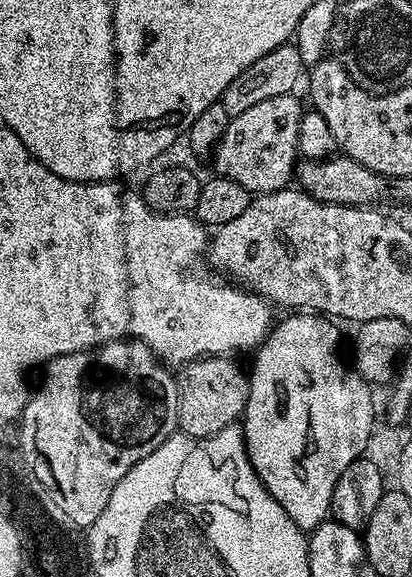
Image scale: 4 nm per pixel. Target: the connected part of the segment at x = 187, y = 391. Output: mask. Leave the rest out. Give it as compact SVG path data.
M229 355L199 357L180 370L177 377L177 428L180 432L189 437L210 437L234 424L244 414L249 394L249 379L246 370L241 370L233 361L236 360Z

